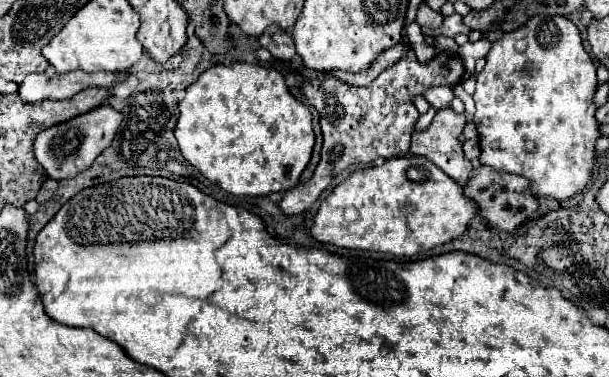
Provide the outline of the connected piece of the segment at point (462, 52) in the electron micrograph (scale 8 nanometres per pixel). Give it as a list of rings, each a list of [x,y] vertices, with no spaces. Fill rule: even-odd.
[[[479,39],[475,43],[467,41],[463,47],[459,47],[459,57],[463,57],[463,65],[471,75],[475,71],[475,61],[485,57],[489,53],[489,49],[491,49],[491,41],[489,39]]]

